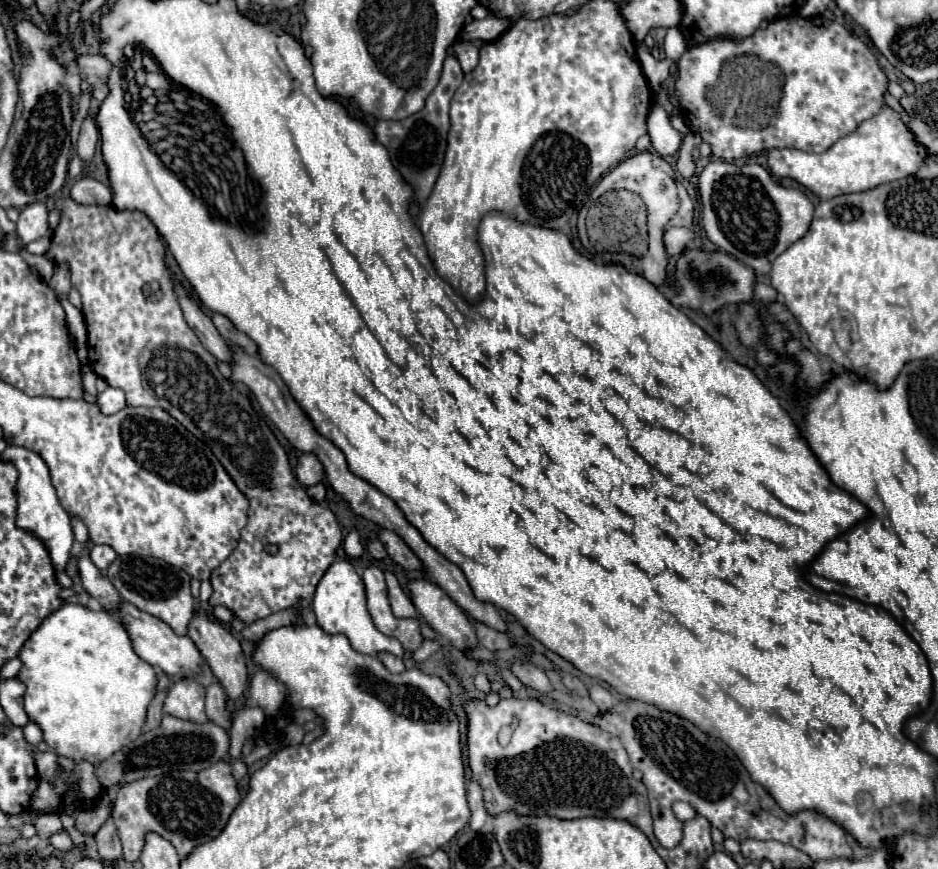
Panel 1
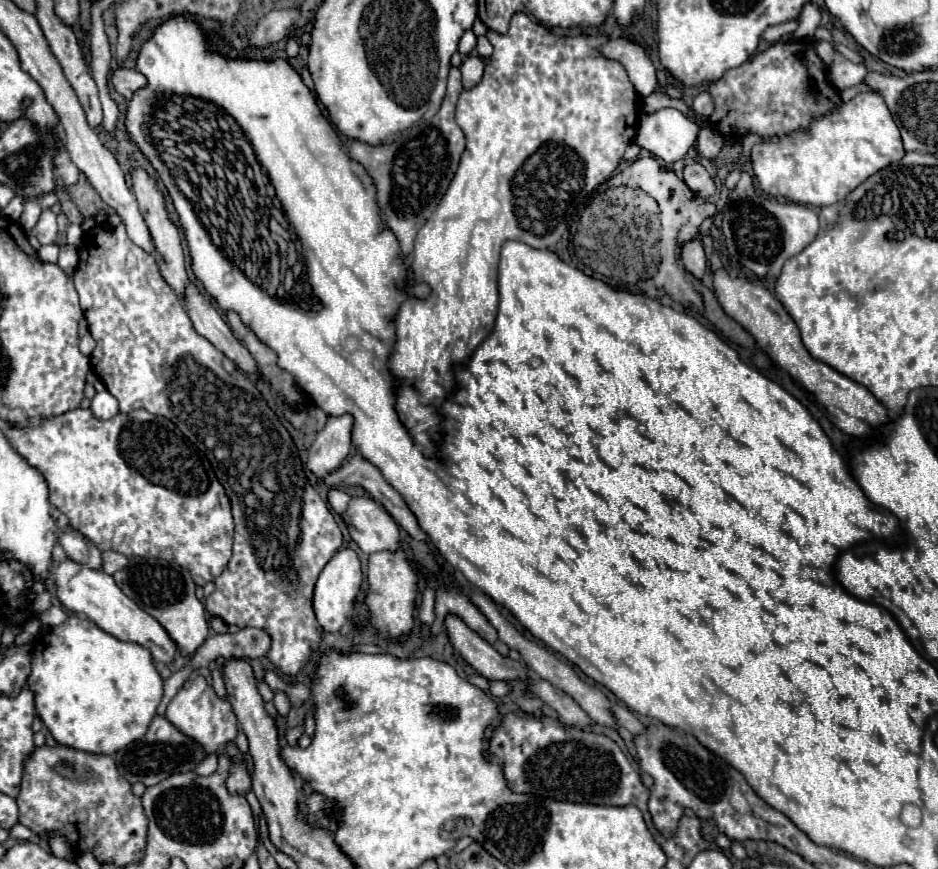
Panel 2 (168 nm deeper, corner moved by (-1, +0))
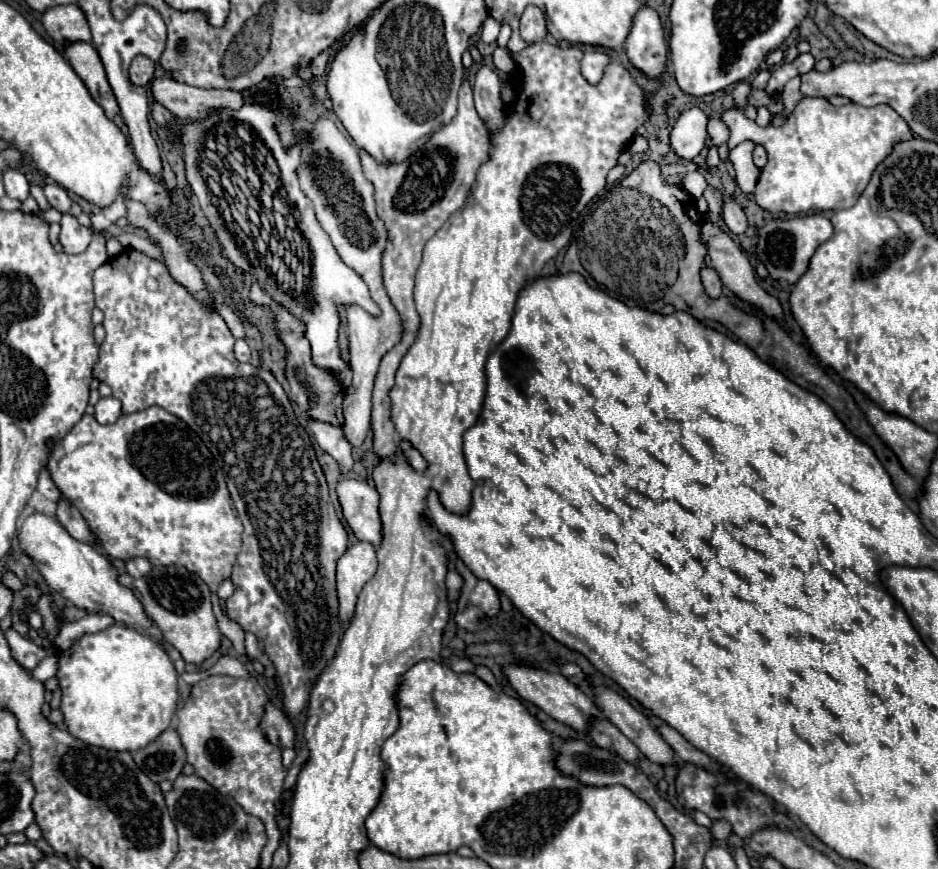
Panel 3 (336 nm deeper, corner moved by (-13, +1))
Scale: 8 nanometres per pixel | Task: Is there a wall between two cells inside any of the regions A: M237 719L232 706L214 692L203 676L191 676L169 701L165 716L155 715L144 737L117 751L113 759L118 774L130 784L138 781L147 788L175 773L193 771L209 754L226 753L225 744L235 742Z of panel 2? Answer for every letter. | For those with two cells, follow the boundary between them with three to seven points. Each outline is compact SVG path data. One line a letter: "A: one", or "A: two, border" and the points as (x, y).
A: two, border (165, 715), (177, 728), (195, 739), (209, 753)

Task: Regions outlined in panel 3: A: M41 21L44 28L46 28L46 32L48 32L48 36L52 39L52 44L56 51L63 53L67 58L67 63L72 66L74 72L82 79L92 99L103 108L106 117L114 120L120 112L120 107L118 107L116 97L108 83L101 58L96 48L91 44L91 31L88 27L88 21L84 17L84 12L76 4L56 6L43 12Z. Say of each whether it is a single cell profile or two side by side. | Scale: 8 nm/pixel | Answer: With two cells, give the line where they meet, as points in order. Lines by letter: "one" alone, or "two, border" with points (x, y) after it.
A: two, border (90, 43), (88, 41), (73, 41), (63, 50), (63, 53)

